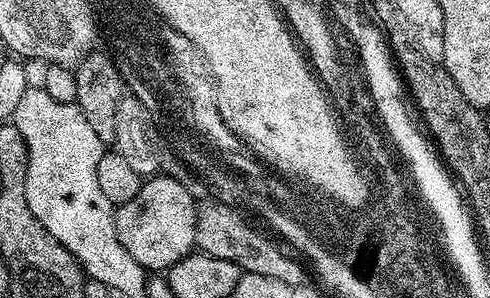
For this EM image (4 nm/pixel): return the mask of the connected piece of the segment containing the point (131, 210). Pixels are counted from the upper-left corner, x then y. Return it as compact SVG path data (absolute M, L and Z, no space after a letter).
M163 174L149 177L136 194L136 198L132 198L132 202L124 202L114 209L116 238L120 238L120 246L124 246L124 250L128 250L128 254L132 254L132 258L136 258L136 262L140 262L140 266L151 273L158 274L169 270L176 262L180 262L180 258L195 251L198 243L196 232L199 205L194 204L194 200L195 193L184 190L175 179Z

